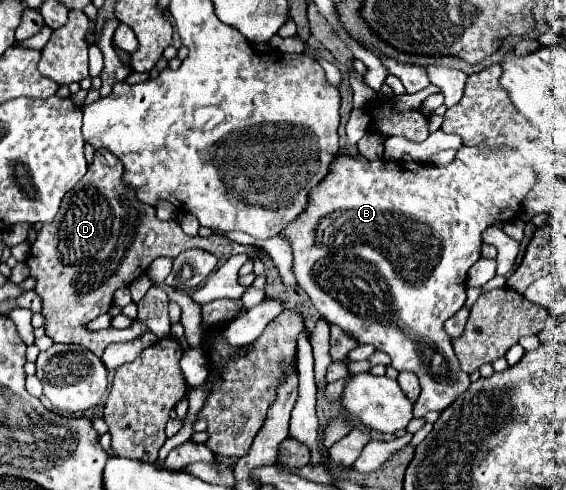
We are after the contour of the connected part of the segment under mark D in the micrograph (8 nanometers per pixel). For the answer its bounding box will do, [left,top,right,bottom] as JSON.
[27,151,261,357]

